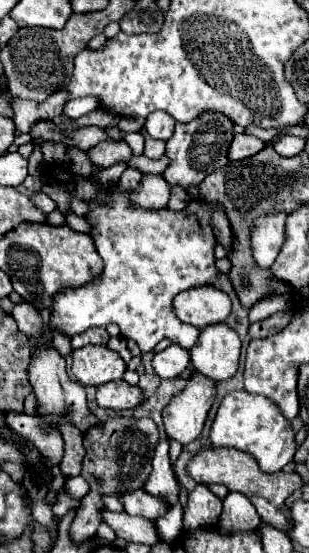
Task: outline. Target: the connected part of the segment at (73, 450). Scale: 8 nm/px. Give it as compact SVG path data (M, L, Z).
M63 418L63 424L59 426L59 430L61 430L61 436L65 440L65 456L59 464L59 468L65 476L79 476L81 474L81 462L85 456L83 436L73 424L67 422L67 418Z

